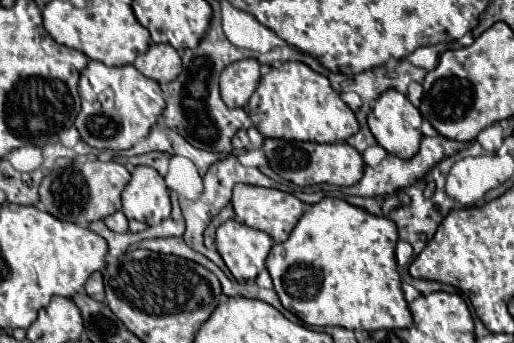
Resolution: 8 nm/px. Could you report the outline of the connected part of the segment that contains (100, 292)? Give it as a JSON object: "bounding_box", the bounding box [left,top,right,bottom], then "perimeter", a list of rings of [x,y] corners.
{"bounding_box":[86,272,104,302],"perimeter":[[[94,272],[86,284],[86,294],[98,302],[104,302],[104,284],[102,284],[102,274]]]}

